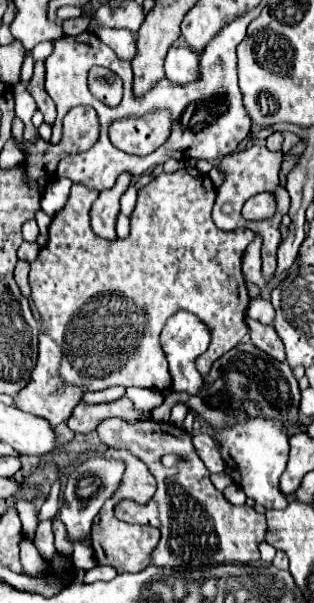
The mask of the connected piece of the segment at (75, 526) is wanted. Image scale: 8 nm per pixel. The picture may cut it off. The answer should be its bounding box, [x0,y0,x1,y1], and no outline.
[60,455,124,571]

